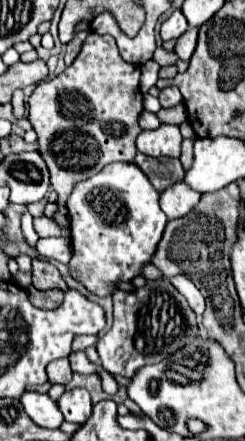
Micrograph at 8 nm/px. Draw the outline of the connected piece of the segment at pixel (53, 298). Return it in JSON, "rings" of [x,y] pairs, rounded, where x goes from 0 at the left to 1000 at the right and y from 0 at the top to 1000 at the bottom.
{"rings":[[[118,649],[118,680],[127,680],[151,698],[216,703],[216,698],[233,698],[233,694],[257,685],[257,662],[249,662],[249,658],[192,658],[192,662],[167,662],[167,658]]]}

